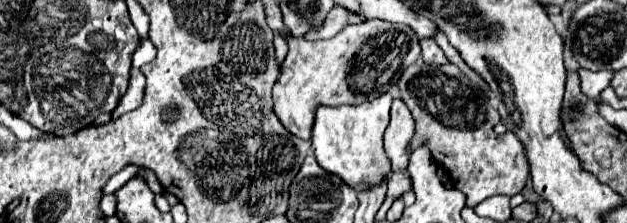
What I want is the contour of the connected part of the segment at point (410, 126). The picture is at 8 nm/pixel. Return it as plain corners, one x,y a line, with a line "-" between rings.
399,97
393,99
391,123
385,131
385,153
393,163
393,171
407,169
407,159
411,155
407,151
407,143
411,141
413,131
415,131
415,123
413,117
409,117
407,113
407,105

